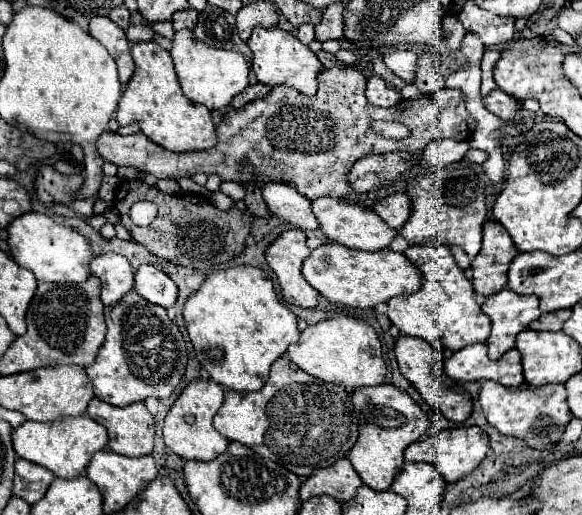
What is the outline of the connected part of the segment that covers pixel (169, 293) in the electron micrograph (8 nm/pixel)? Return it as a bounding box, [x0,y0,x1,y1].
[135,264,177,308]

